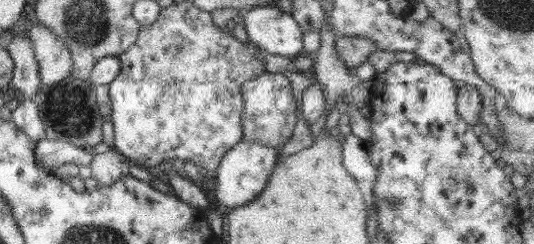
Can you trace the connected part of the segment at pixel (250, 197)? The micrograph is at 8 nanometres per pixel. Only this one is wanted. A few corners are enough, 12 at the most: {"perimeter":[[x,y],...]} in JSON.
{"perimeter":[[242,140],[214,174],[224,212],[264,190],[281,148]]}

